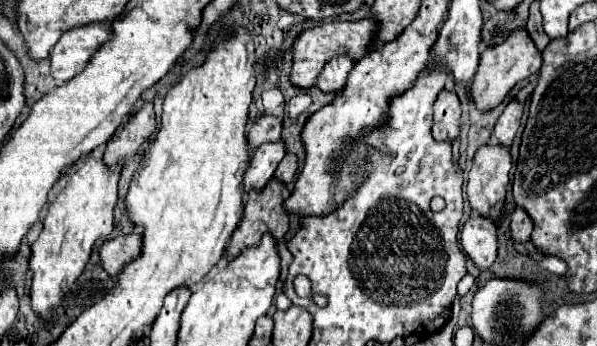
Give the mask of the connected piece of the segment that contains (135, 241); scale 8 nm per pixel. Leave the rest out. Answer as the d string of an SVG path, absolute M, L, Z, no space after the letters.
M127 234L127 236L117 236L113 240L107 240L99 248L99 262L103 270L115 278L119 270L131 260L137 258L141 252L141 234Z

